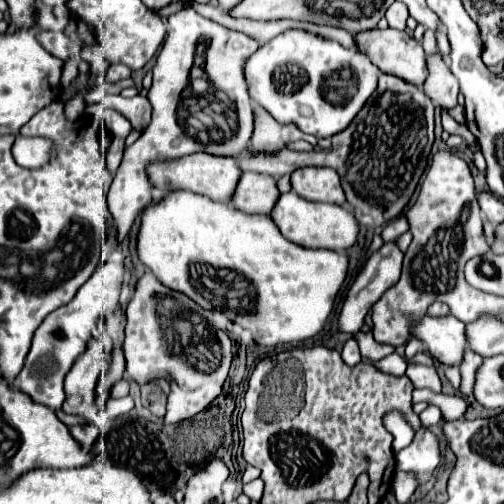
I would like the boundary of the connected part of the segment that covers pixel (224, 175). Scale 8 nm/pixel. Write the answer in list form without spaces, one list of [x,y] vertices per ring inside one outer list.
[[[190,154],[178,160],[170,160],[170,162],[158,162],[158,164],[150,164],[148,166],[148,176],[156,188],[156,196],[166,196],[168,192],[176,192],[176,190],[188,190],[194,194],[202,194],[208,196],[216,202],[232,202],[234,196],[234,188],[238,186],[238,180],[242,178],[242,170],[238,168],[238,160],[236,158],[222,158],[222,156],[212,156],[212,154]]]

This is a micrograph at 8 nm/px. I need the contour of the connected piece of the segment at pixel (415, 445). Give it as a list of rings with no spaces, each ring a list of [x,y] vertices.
[[[420,428],[412,440],[412,444],[396,454],[396,470],[416,472],[418,484],[424,484],[434,468],[438,466],[440,440],[428,428]]]

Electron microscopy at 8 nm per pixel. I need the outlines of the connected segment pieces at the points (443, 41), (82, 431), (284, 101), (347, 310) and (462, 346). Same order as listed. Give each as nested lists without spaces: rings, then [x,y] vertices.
[[[438,30],[438,32],[436,32],[436,38],[437,38],[437,46],[438,46],[439,53],[442,54],[442,60],[444,60],[444,62],[446,62],[446,64],[449,66],[450,44],[445,31]]]
[[[76,424],[76,426],[72,426],[72,428],[70,428],[70,432],[72,432],[72,436],[80,442],[80,446],[82,446],[84,450],[90,450],[90,448],[92,448],[92,444],[96,442],[98,432],[100,432],[100,430],[98,430],[94,424],[84,424],[84,426]]]
[[[286,30],[260,46],[246,62],[250,96],[266,108],[280,124],[296,124],[316,138],[332,138],[348,128],[362,104],[378,88],[380,70],[358,50],[342,48],[338,42],[314,36],[306,30]]]
[[[386,242],[380,250],[376,250],[368,262],[364,264],[362,272],[358,274],[358,278],[354,280],[354,284],[350,286],[348,294],[346,294],[346,300],[344,300],[344,306],[342,306],[342,312],[340,312],[340,330],[342,332],[350,332],[350,334],[356,334],[362,324],[364,324],[364,318],[366,314],[370,312],[370,308],[378,302],[378,298],[398,282],[400,278],[400,270],[402,270],[402,250],[396,246],[396,242]]]
[[[452,314],[442,318],[424,316],[418,328],[412,330],[412,336],[422,340],[432,358],[446,366],[460,366],[466,350],[470,350],[466,342],[466,324]]]

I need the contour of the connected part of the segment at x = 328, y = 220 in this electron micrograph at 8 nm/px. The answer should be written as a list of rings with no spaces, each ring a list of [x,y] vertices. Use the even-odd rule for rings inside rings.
[[[288,192],[280,196],[280,200],[272,210],[272,220],[288,240],[304,248],[326,248],[334,252],[348,250],[356,244],[360,232],[356,216],[344,206],[326,204],[326,202],[308,202],[302,200],[296,192]]]

